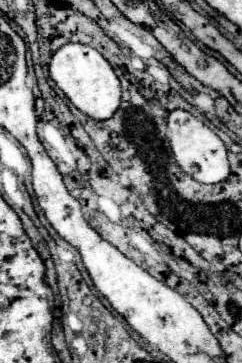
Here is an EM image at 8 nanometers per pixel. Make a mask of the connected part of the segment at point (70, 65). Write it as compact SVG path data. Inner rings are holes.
M64 44L52 54L50 60L50 78L56 86L66 94L66 98L88 118L92 120L108 120L120 106L120 82L114 74L108 60L86 44Z

